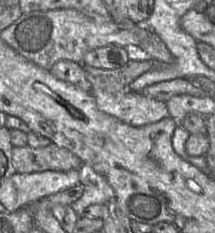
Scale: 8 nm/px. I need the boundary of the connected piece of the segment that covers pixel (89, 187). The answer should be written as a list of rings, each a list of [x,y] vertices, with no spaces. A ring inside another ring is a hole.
[[[82,164],[80,171],[80,185],[83,187],[82,196],[71,207],[79,214],[90,205],[107,204],[114,199],[114,190],[104,176],[95,172],[92,167]]]

